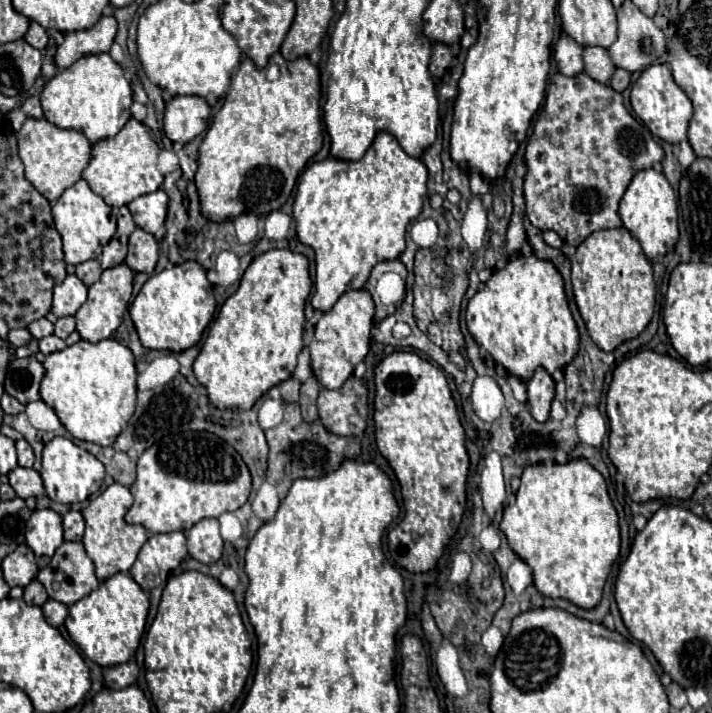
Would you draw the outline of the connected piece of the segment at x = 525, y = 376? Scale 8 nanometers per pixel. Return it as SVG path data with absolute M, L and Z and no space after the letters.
M514 255L502 269L494 269L492 277L484 283L484 287L470 299L466 309L466 323L484 353L488 353L498 365L522 381L528 381L534 375L536 367L546 367L546 371L554 373L562 369L566 363L574 359L578 353L578 327L570 313L564 279L554 267L552 261L538 259L532 255Z

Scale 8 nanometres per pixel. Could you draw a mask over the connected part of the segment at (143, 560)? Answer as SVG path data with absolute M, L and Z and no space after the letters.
M182 531L152 535L140 549L136 563L130 569L134 581L148 593L150 589L166 583L170 571L188 555Z

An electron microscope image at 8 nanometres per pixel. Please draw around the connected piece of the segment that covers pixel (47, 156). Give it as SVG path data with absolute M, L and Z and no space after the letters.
M26 119L22 129L16 133L16 139L18 139L18 155L26 169L26 179L50 203L56 203L56 199L80 179L82 171L90 161L92 145L82 133L72 129L60 129L48 123L46 119Z

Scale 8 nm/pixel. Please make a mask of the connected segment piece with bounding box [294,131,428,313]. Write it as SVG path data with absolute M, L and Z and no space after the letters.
M378 133L360 161L326 157L300 175L294 221L298 239L316 251L314 309L326 313L348 289L362 289L370 269L404 251L406 227L422 213L428 169L422 159L404 153L390 133Z

